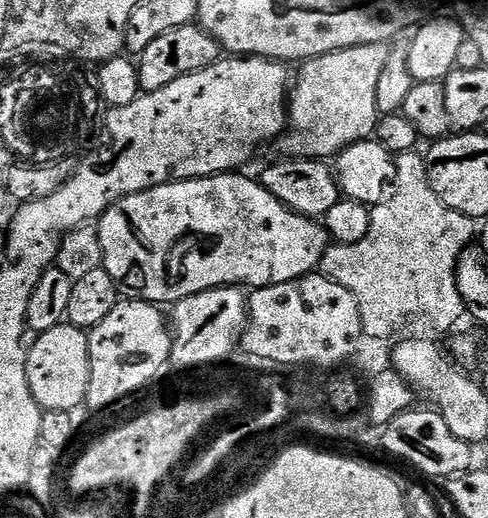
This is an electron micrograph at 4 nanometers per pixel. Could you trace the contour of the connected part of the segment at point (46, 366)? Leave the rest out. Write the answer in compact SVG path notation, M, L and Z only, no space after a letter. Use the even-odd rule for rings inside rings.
M64 321L58 327L41 332L35 339L38 340L34 344L31 342L26 352L26 372L28 373L28 385L32 389L32 397L39 407L46 411L72 411L81 408L86 402L90 380L89 334Z

